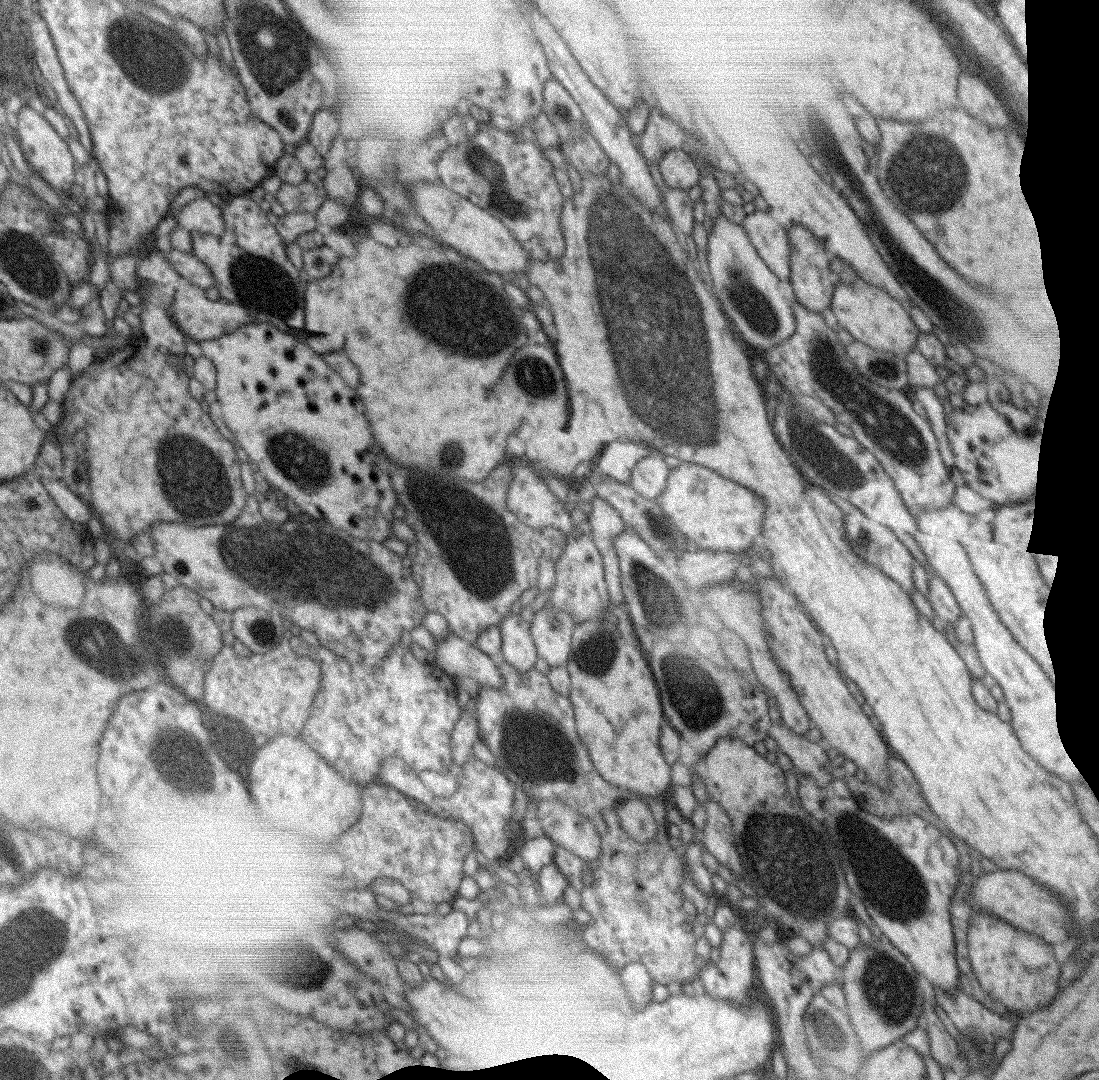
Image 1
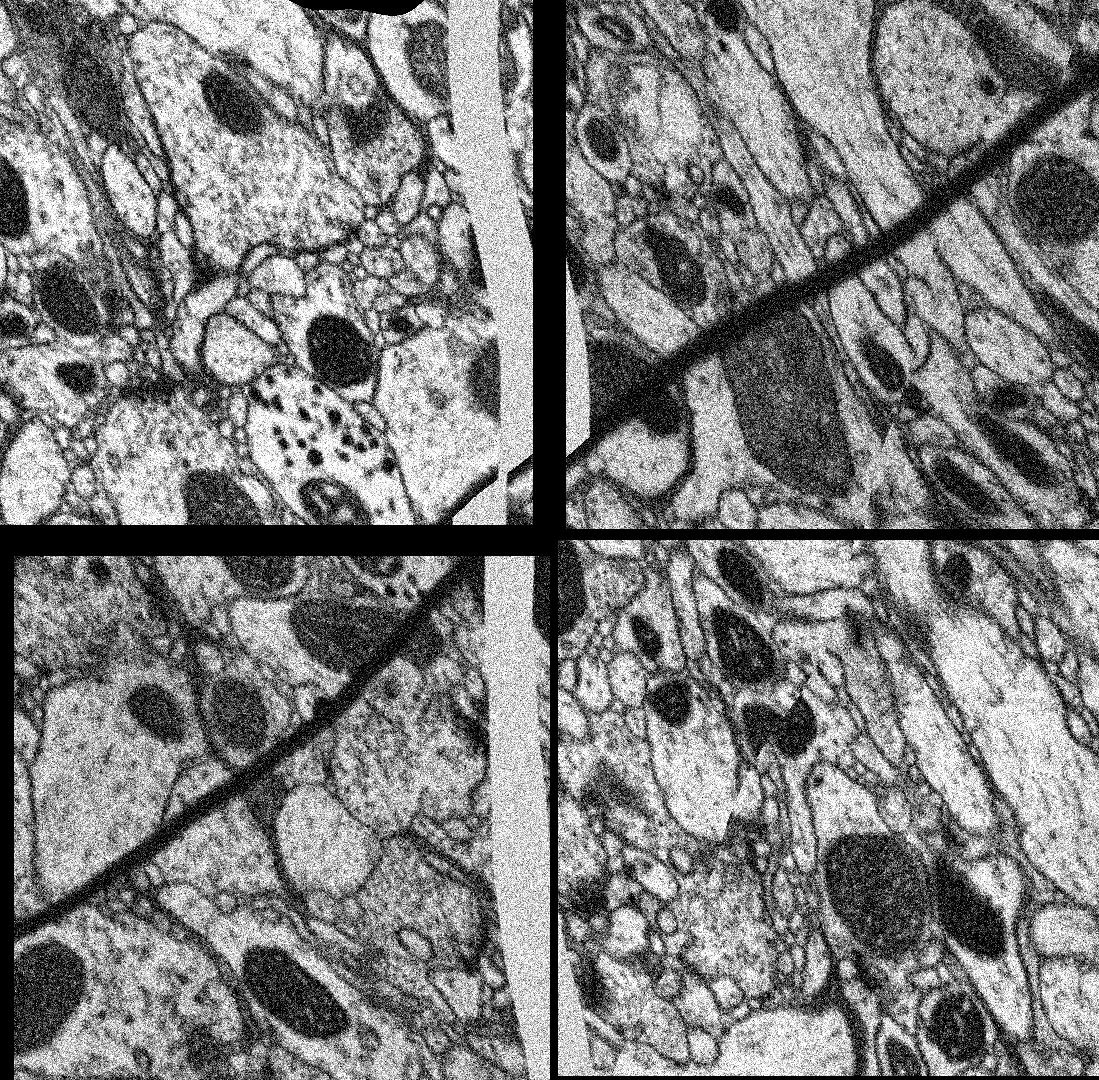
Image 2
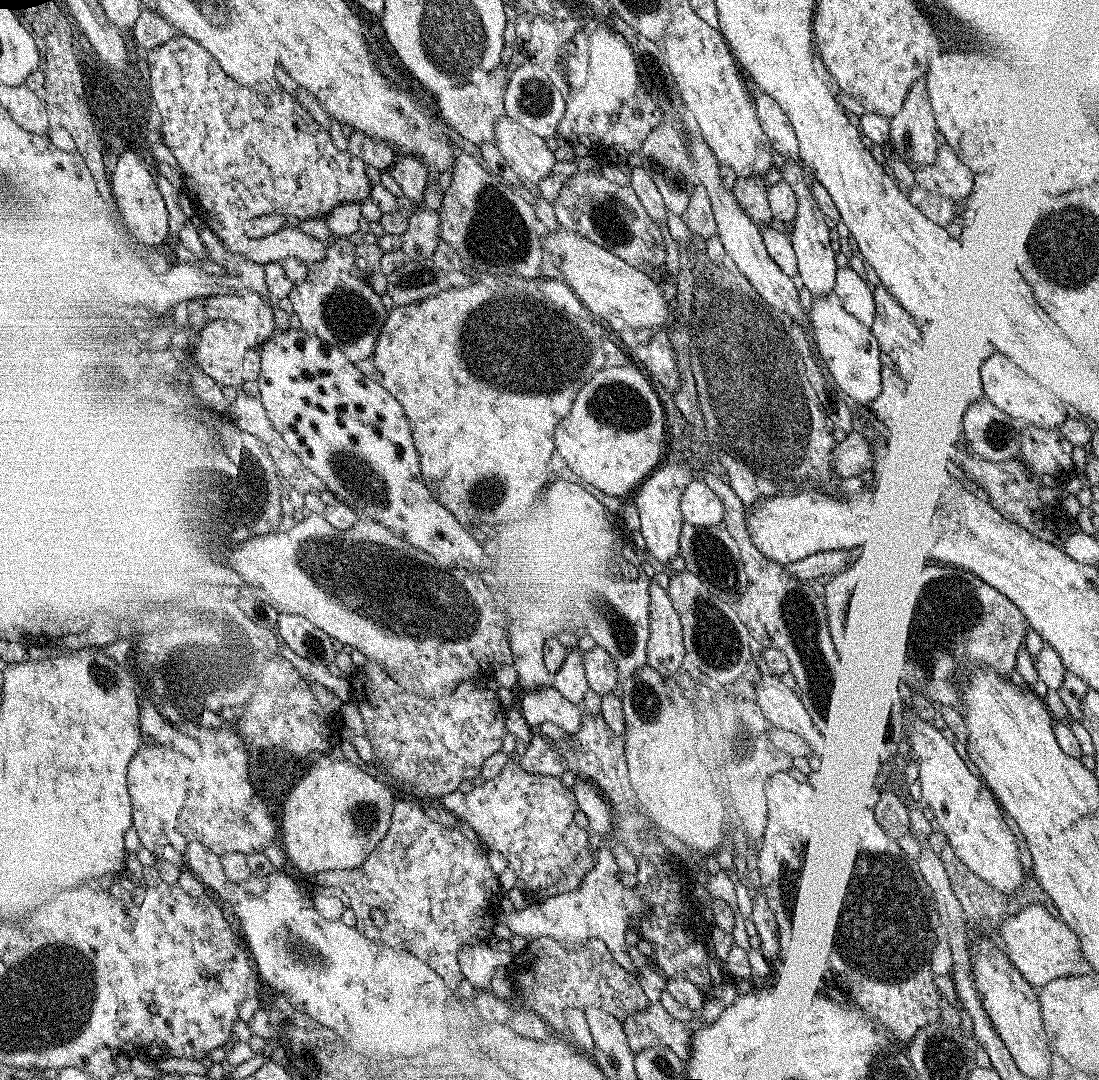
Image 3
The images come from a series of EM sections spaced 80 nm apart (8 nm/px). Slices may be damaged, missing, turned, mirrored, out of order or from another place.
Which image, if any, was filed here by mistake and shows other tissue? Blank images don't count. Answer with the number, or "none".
none

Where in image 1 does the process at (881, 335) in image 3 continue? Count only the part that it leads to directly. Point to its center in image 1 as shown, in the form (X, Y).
(813, 280)

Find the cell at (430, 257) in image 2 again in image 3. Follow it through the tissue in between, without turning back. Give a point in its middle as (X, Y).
(423, 234)

